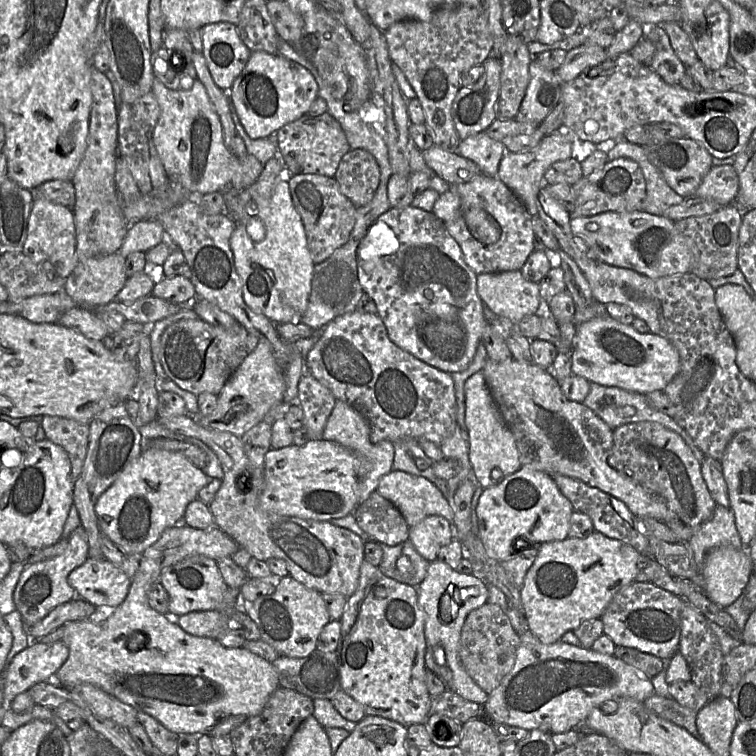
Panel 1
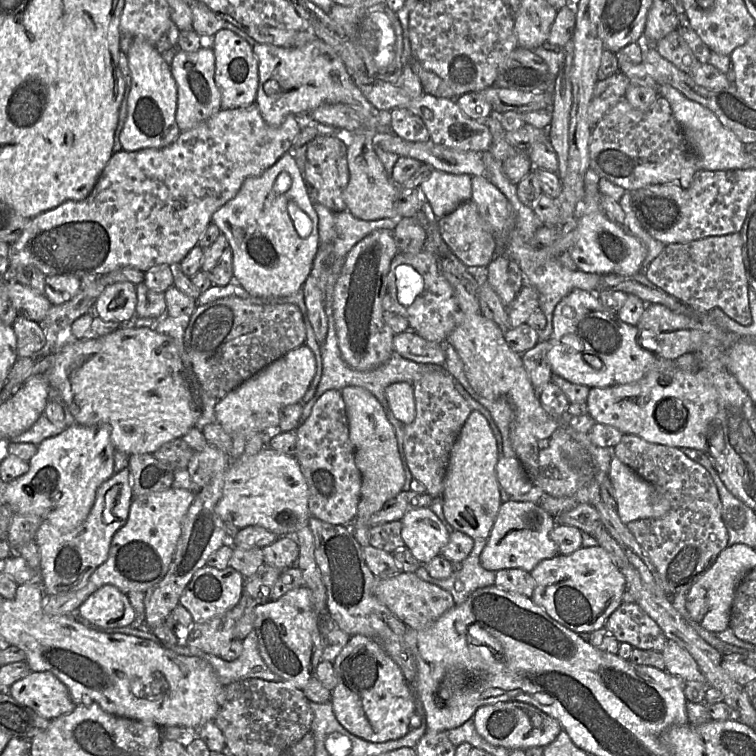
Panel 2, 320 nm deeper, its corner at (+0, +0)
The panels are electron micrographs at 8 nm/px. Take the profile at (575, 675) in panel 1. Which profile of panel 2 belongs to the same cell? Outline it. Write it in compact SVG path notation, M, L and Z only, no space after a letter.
M507 701L484 705L478 708L473 721L479 735L494 746L508 750L531 747L545 747L553 742L563 730L561 724L535 706L519 702Z

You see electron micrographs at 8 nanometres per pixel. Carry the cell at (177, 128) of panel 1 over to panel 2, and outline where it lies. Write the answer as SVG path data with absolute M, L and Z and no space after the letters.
M210 43L195 52L178 49L170 70L177 84L176 123L181 132L189 130L216 114L221 107L221 93L215 82L215 55Z

